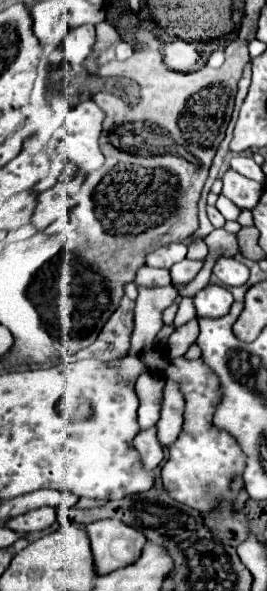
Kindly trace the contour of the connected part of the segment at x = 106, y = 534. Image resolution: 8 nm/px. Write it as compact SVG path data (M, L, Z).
M116 518L92 522L86 526L86 532L90 536L98 574L108 574L136 562L142 546L146 544L142 530L136 530Z

